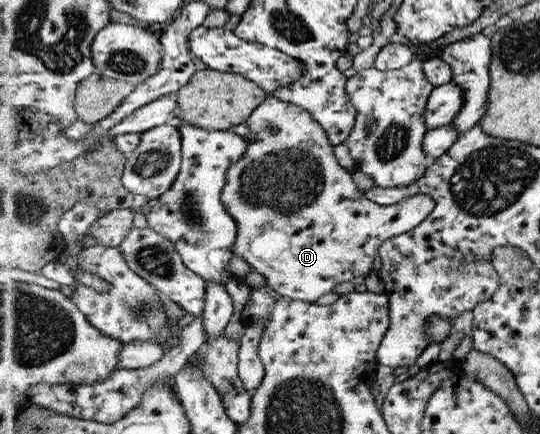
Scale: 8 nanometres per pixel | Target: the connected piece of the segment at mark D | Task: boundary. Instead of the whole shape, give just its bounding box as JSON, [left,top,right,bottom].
[223,95,435,303]

